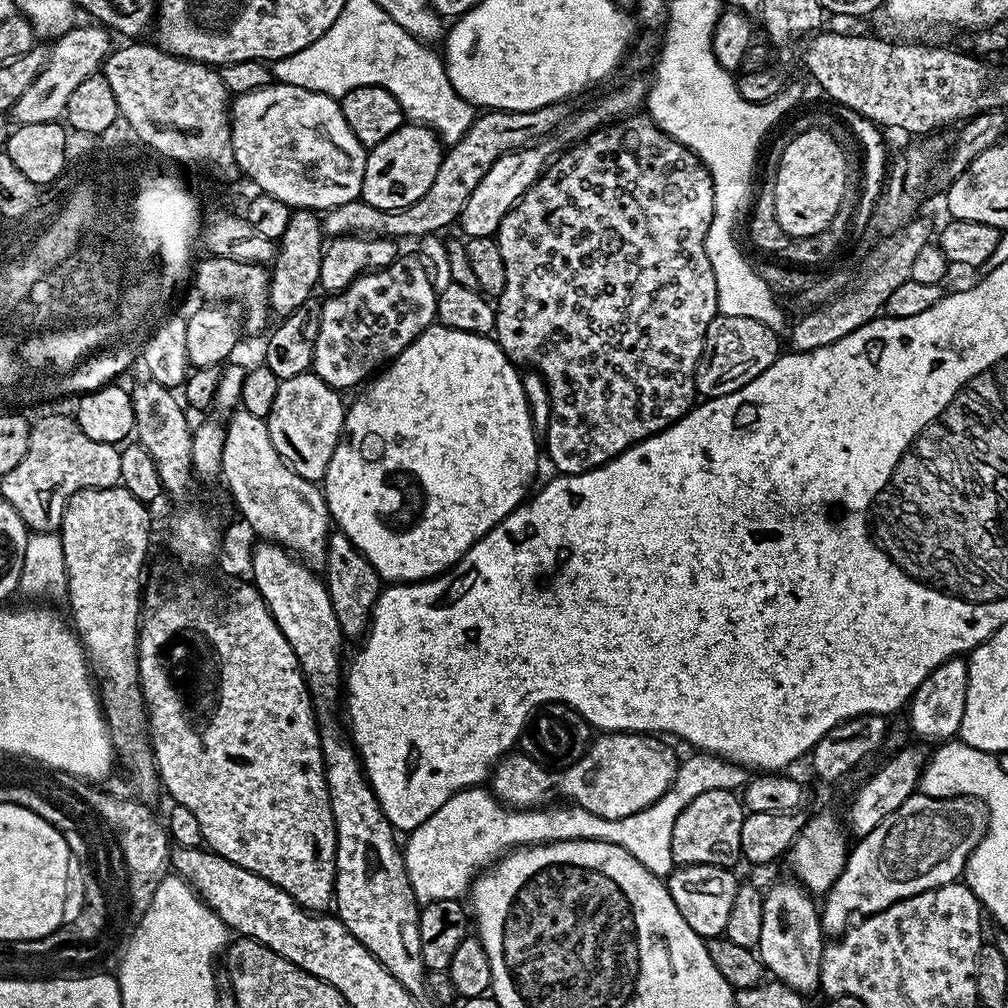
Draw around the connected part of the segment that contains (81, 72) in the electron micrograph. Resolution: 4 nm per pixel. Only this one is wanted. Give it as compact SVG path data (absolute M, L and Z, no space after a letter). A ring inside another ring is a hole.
M91 26L92 28L72 28L55 37L51 45L47 64L30 82L30 90L18 98L18 102L12 108L10 116L17 125L30 122L59 121L66 110L66 102L70 102L70 94L81 82L86 82L88 76L97 75L98 69L103 65L109 55L108 36L109 29L103 26Z

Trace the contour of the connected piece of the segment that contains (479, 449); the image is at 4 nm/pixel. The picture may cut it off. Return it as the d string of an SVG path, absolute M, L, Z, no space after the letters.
M436 322L417 340L410 342L410 346L406 346L406 350L402 350L402 354L398 354L364 390L347 409L344 434L330 458L322 481L328 515L334 521L335 527L344 532L350 542L354 542L354 546L368 559L370 566L378 570L381 581L415 584L417 580L430 580L457 564L470 550L470 546L474 546L476 540L481 540L490 529L498 526L498 522L502 522L515 508L519 508L529 495L528 487L536 476L538 438L532 429L532 415L526 402L524 381L517 365L509 360L508 355L500 349L491 335L479 336L473 332L447 328L445 324Z

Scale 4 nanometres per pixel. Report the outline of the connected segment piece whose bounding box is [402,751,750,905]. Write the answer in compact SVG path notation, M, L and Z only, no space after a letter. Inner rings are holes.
M697 751L679 761L676 780L646 810L626 818L598 818L590 810L582 810L571 802L556 802L527 810L509 808L500 803L491 791L483 787L461 788L450 799L442 802L426 822L407 833L402 851L404 865L417 901L421 905L439 900L460 900L471 889L473 880L513 848L534 844L552 844L563 840L601 840L622 846L650 874L661 878L672 875L674 865L670 854L670 834L674 822L692 799L708 790L740 790L749 779L749 769L734 764L712 752Z

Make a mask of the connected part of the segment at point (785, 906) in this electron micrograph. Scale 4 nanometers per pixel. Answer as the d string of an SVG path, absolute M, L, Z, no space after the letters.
M799 883L776 884L764 892L762 910L762 934L758 945L758 955L765 969L772 972L779 983L790 986L801 994L816 992L820 987L822 954L826 943L826 933L820 924L818 904Z

